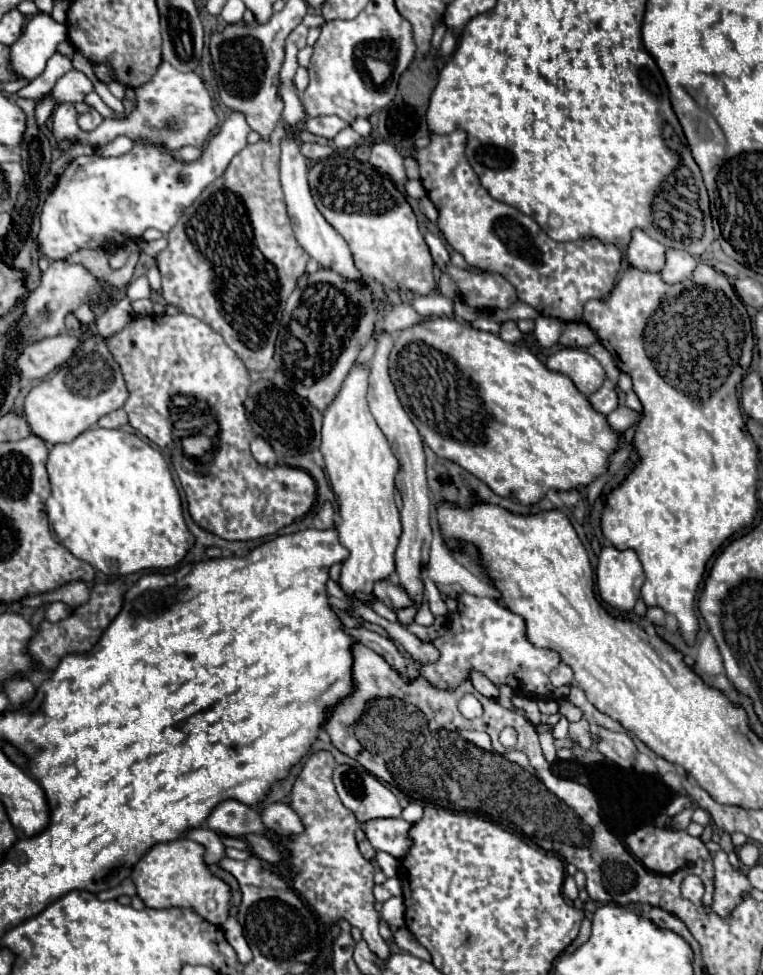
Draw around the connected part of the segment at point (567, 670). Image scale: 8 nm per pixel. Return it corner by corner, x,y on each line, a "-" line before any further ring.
565,663
557,665
551,673
549,673
549,679
555,687
563,687
563,685
571,685
573,683
573,671
571,667
567,667

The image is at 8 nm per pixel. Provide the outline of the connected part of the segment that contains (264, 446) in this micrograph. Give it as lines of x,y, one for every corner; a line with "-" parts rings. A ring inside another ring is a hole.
255,437
255,441
251,443
251,453
257,459
257,463
261,463
265,467
275,467
275,463
277,463
277,455
275,455
273,447
263,437

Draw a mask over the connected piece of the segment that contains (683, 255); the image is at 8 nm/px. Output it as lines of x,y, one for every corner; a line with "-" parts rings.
667,249
667,263
661,271
661,279
669,285
687,281
693,277
693,271
697,267
697,259
681,249

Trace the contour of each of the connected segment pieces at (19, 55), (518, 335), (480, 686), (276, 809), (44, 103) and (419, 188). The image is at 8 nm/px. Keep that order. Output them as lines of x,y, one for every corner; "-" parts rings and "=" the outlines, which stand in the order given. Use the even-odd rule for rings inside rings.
37,13
11,45
11,67
25,79
35,79
43,73
47,59
57,51
57,45
67,39
67,27
57,23
49,13
=
503,321
501,323
501,331
499,331
499,337
507,343
517,343
523,339
523,333
519,331
517,323
515,321
=
471,671
471,679
473,679
473,687
485,695
485,697
491,697
491,699
499,699
499,689
481,673
481,671
=
271,803
263,809
261,815
265,827
273,829
275,833
279,833
281,837
289,837
289,835
299,835
303,833
303,823
299,819
299,815
285,803
=
45,95
43,99
37,101
37,107
35,107
35,115
37,115
37,125
43,127
45,121
49,119
51,111
55,109
55,99
51,95
=
407,179
405,182
405,192
408,197
413,199
420,199
425,195
425,190
419,180

